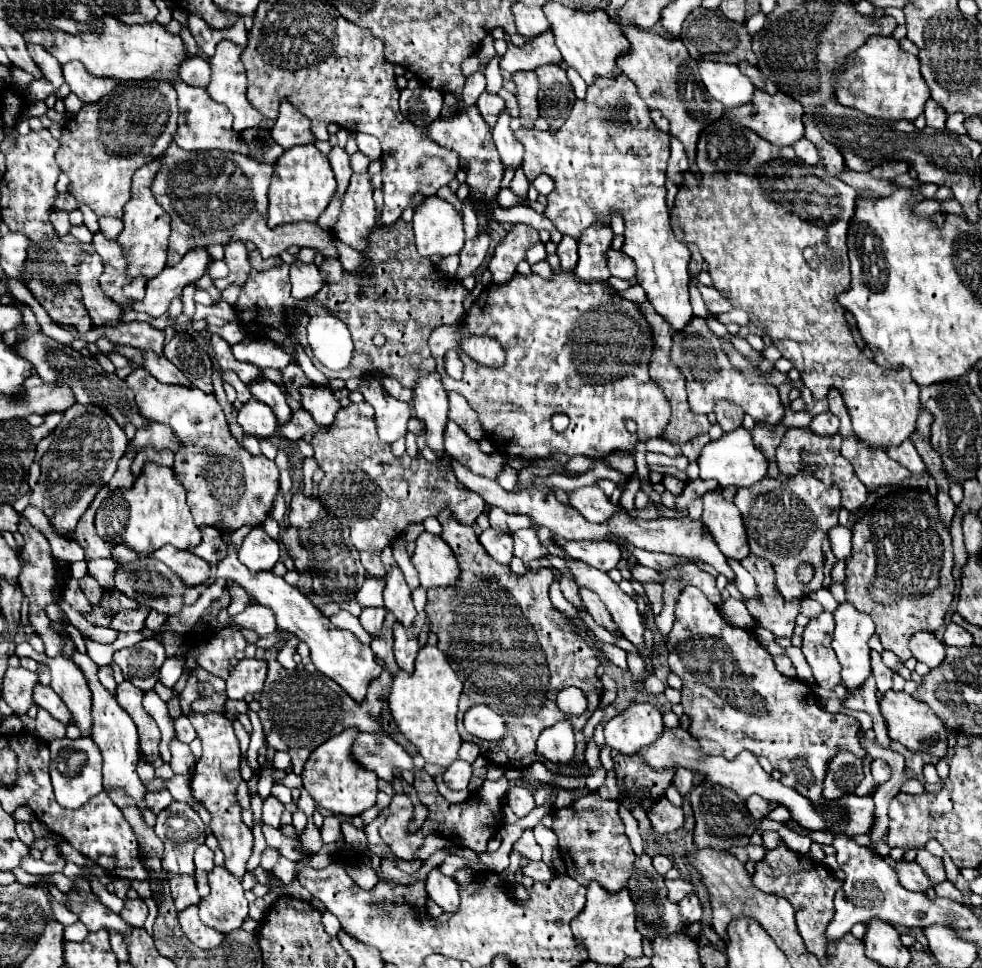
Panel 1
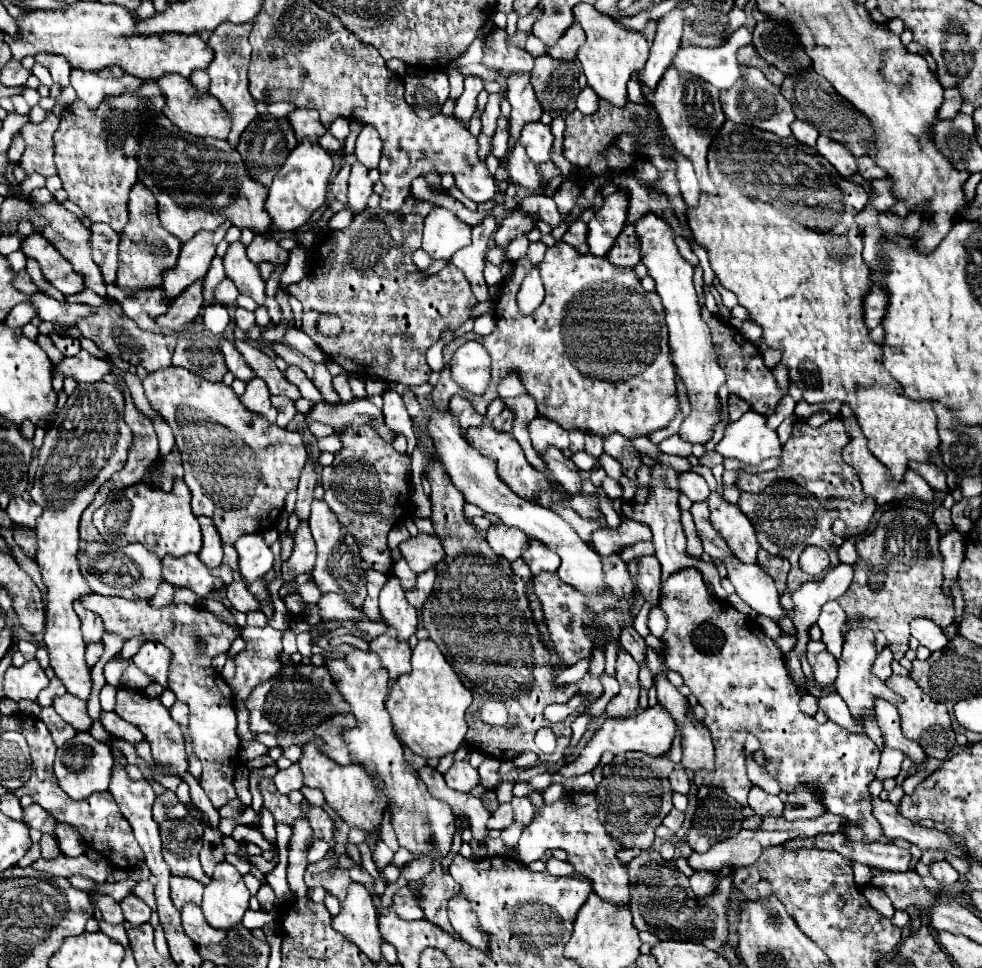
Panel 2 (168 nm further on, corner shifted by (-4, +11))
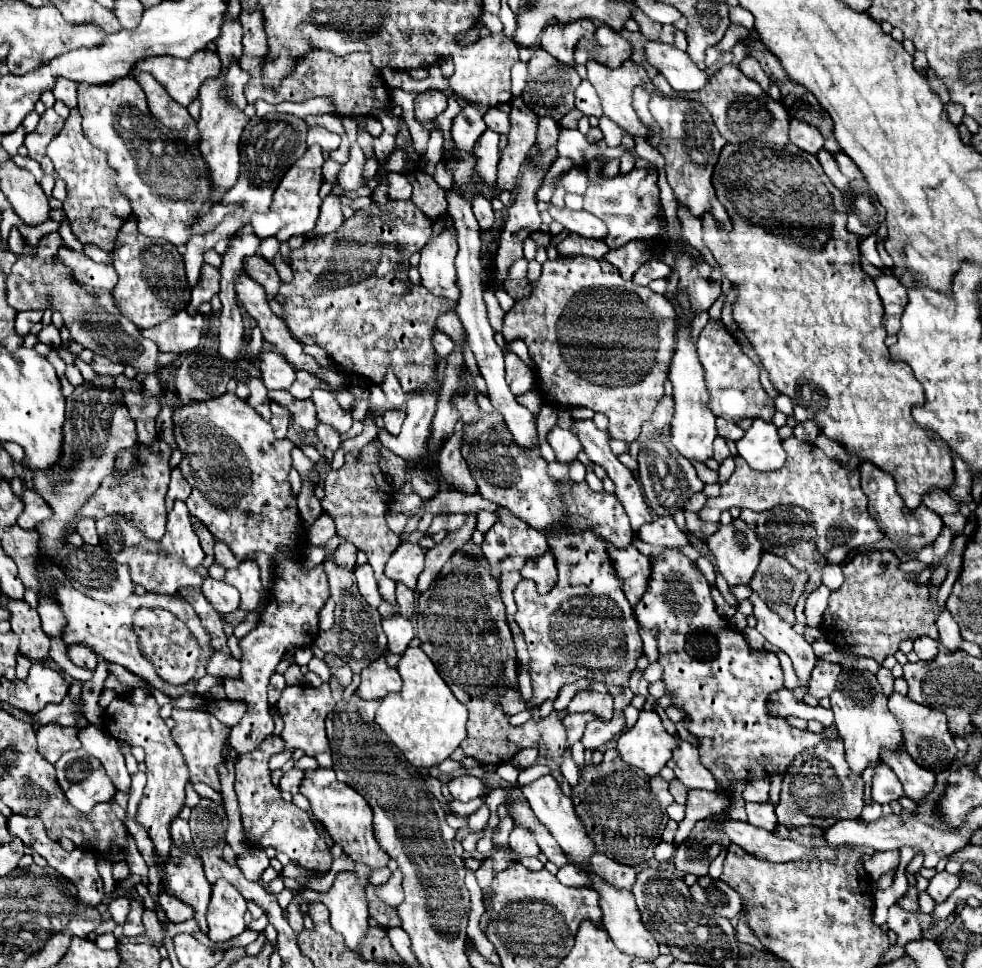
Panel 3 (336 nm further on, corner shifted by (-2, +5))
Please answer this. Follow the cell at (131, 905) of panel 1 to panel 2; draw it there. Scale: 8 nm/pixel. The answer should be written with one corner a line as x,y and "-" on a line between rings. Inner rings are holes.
129,894
129,896
123,898
119,904
121,904
123,916
125,916
125,920
127,920
129,924
139,926
139,924
149,922
149,918
151,918
151,908
149,908
141,898

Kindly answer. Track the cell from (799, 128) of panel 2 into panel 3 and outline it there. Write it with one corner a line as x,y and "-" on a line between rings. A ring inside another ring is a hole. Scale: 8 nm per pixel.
797,118
791,120
789,140
795,146
799,146
801,150
809,152
809,154
817,154
823,148
823,136
821,136
821,132
815,126
811,126
811,124
803,122
803,120
797,120

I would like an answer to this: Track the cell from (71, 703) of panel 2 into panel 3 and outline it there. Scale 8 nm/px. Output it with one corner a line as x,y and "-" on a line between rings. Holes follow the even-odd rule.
89,724
85,730
81,730
79,738
81,738
83,750
87,754
95,756
103,764
113,786
119,792
129,794
131,792
131,776
125,768
125,758
119,752
117,740
111,738
111,734
107,734
101,726
93,726
93,724

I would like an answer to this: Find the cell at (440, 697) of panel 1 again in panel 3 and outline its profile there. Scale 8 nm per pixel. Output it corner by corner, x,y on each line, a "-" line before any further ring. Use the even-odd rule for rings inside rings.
407,648
399,662
399,674
403,688
399,694
383,698
377,710
377,724
391,738
391,742
403,752
407,762
417,768
431,768
441,764
465,738
467,708
453,696
443,682
433,662
421,648

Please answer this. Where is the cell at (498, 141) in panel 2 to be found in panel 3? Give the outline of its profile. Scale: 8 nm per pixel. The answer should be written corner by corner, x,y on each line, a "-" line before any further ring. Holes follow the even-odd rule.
499,108
487,110
485,116
483,116
483,120
485,120
485,124
487,124
489,130
499,132
499,134
507,134
509,128
511,128
509,126
509,116
503,110
499,110

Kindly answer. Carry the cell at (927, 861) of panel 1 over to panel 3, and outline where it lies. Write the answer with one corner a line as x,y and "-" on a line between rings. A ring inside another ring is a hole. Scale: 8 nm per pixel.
937,872
937,874
931,878
931,884
929,884
927,892
929,892
929,896
931,896
935,902
945,902
957,886
959,886
959,876
957,876
957,874

